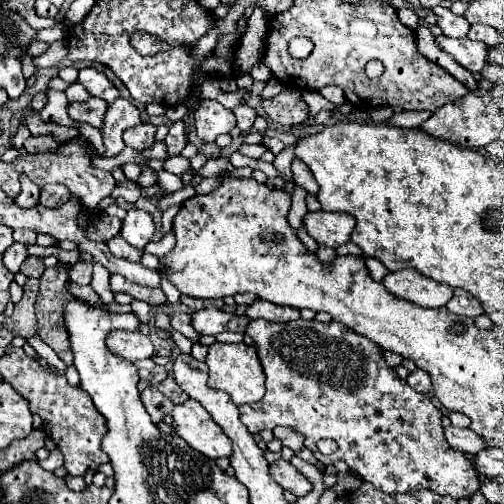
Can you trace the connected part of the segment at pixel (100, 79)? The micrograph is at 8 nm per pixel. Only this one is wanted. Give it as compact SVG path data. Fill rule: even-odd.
M82 68L78 74L78 82L84 84L92 96L98 96L98 98L106 100L108 104L112 104L116 98L120 98L120 92L116 90L116 86L96 68Z

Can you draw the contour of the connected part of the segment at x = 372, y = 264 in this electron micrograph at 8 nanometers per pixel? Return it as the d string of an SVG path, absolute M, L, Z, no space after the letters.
M364 258L364 262L366 262L366 268L370 270L370 276L374 278L374 280L382 280L386 274L388 274L388 268L380 262L380 260L376 260L376 258Z

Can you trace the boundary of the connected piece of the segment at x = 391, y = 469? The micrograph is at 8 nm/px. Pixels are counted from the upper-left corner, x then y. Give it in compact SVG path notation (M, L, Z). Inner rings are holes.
M302 318L286 324L252 320L248 324L248 336L254 340L256 350L260 350L260 360L266 374L264 398L256 404L238 406L240 420L252 434L264 428L272 430L276 426L292 428L306 438L304 446L312 450L324 466L344 460L350 472L358 474L366 482L372 482L376 488L386 490L388 494L428 488L436 494L470 498L480 488L478 474L470 460L462 452L448 446L444 428L440 424L442 412L430 402L428 396L412 390L406 380L398 378L394 368L386 366L382 348L378 348L372 340L348 330L340 322L320 324L316 320ZM322 438L336 440L338 450L330 456L320 454L316 442Z

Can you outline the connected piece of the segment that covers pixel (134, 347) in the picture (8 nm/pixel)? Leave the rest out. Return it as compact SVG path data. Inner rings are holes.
M112 330L112 334L108 334L108 338L106 338L106 346L108 346L108 350L112 350L112 354L126 358L128 362L152 358L156 354L154 344L142 332Z

